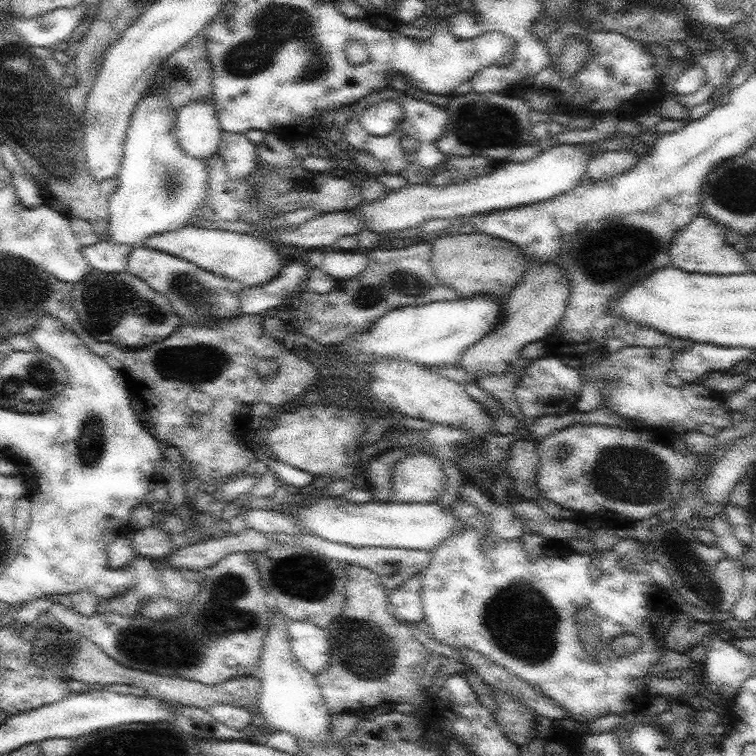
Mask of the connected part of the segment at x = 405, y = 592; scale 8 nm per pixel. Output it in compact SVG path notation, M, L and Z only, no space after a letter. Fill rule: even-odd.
M419 572L389 594L389 609L399 621L417 622L424 627L425 612L421 595L423 578L423 573Z

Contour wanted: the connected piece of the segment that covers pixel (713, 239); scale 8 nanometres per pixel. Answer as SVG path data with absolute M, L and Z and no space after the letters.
M699 214L679 230L669 246L670 265L685 272L698 272L700 274L742 274L750 270L750 262L744 254L736 251L726 242L725 230L715 220Z

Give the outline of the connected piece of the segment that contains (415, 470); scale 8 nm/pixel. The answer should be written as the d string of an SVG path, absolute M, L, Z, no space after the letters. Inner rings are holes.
M430 453L404 455L391 472L389 502L434 502L446 486L446 473L438 457Z

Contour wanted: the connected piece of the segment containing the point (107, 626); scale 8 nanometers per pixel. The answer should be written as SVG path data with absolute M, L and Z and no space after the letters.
M236 552L234 554L228 554L224 556L218 562L215 562L212 566L206 569L205 579L201 589L198 591L197 597L190 601L186 606L182 605L179 608L180 613L178 616L174 617L174 620L164 619L163 621L152 620L144 615L136 615L135 617L127 617L126 615L112 612L107 610L103 613L96 613L94 616L85 617L82 614L74 612L72 607L68 607L60 604L60 602L55 602L49 610L49 619L54 622L61 622L67 629L76 632L79 636L88 637L96 646L103 650L110 658L116 660L124 666L133 668L134 670L140 670L144 672L150 672L152 674L157 674L158 676L166 677L178 677L186 680L192 680L196 682L201 682L206 686L216 686L216 684L222 684L223 682L228 682L237 676L250 676L259 672L259 662L261 659L261 652L263 649L263 642L266 638L267 630L269 629L269 624L271 620L282 613L276 606L268 607L266 605L266 589L263 586L262 578L259 575L259 566L257 565L246 552Z

